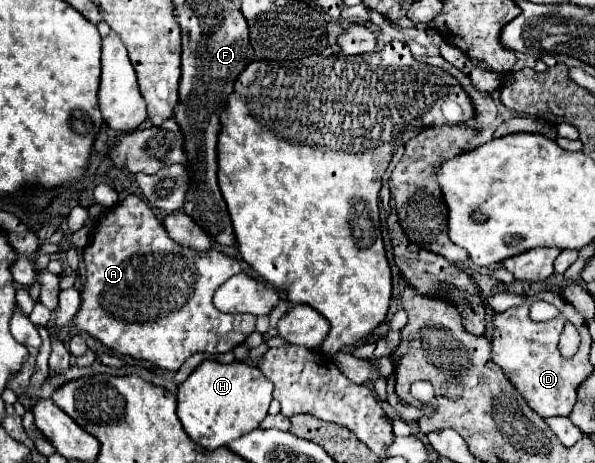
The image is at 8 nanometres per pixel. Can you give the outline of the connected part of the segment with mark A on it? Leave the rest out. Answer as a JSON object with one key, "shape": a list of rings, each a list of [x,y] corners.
{"shape":[[[127,195],[121,203],[103,211],[95,221],[91,243],[83,251],[87,263],[87,283],[81,291],[81,307],[73,319],[79,333],[87,333],[115,353],[151,361],[167,371],[179,371],[193,353],[225,353],[245,341],[255,331],[253,315],[229,315],[213,307],[211,297],[217,285],[241,271],[241,263],[221,251],[195,251],[175,243],[165,225],[157,219],[147,201]]]}

